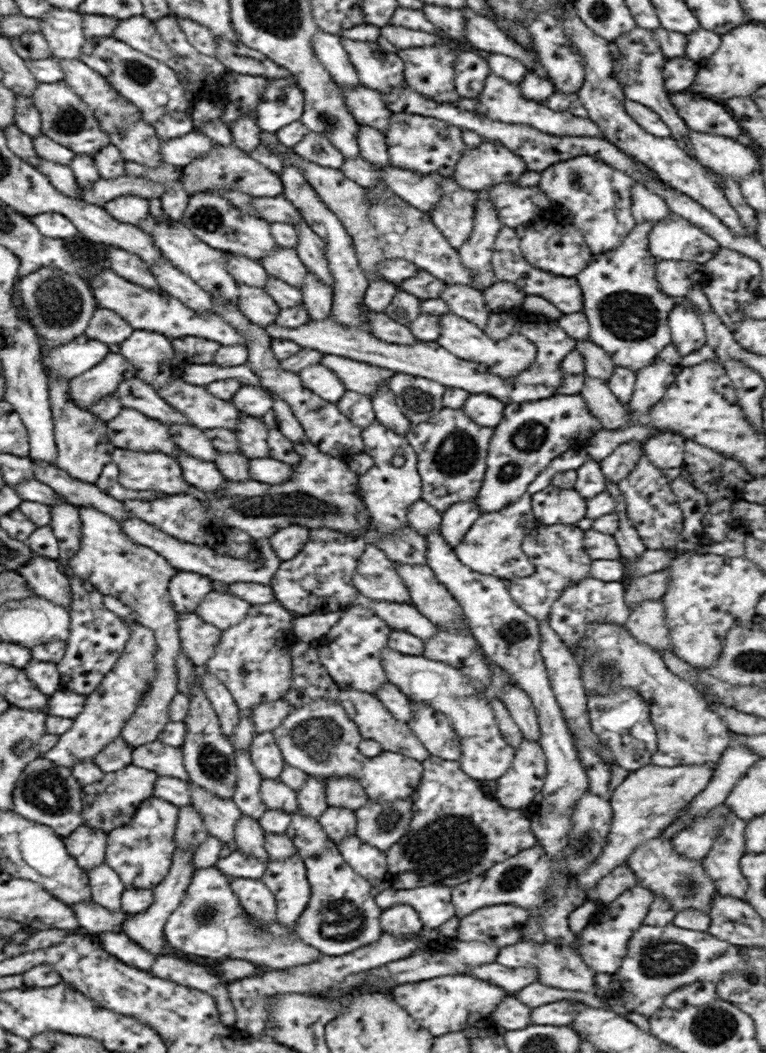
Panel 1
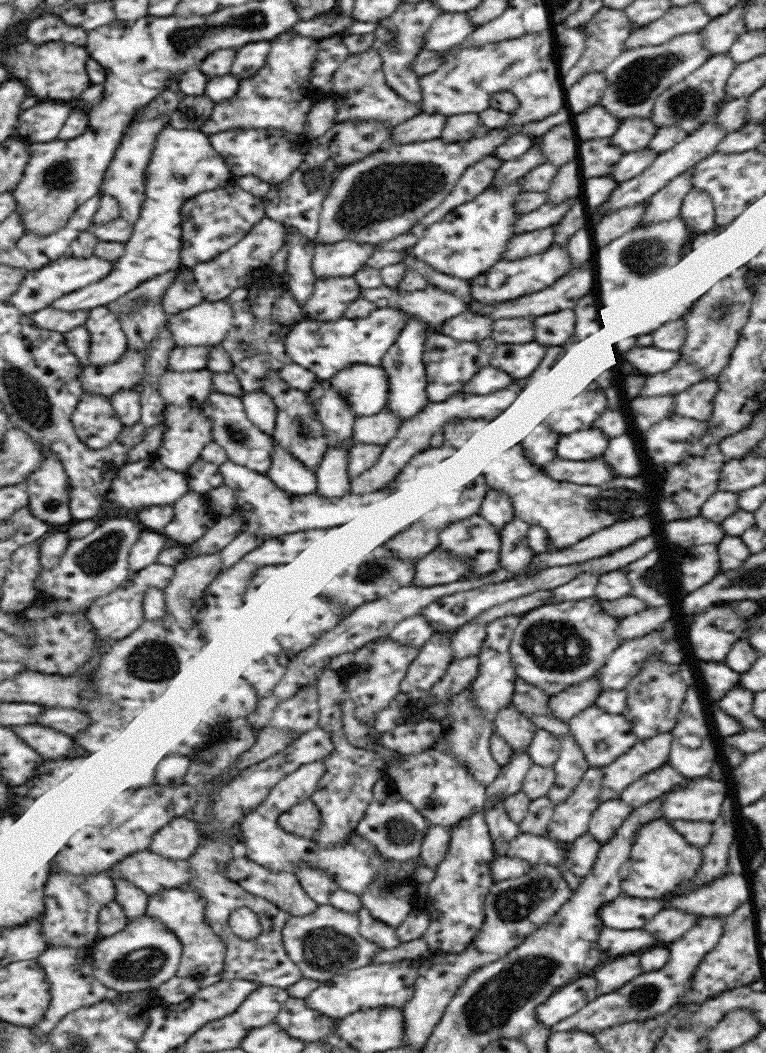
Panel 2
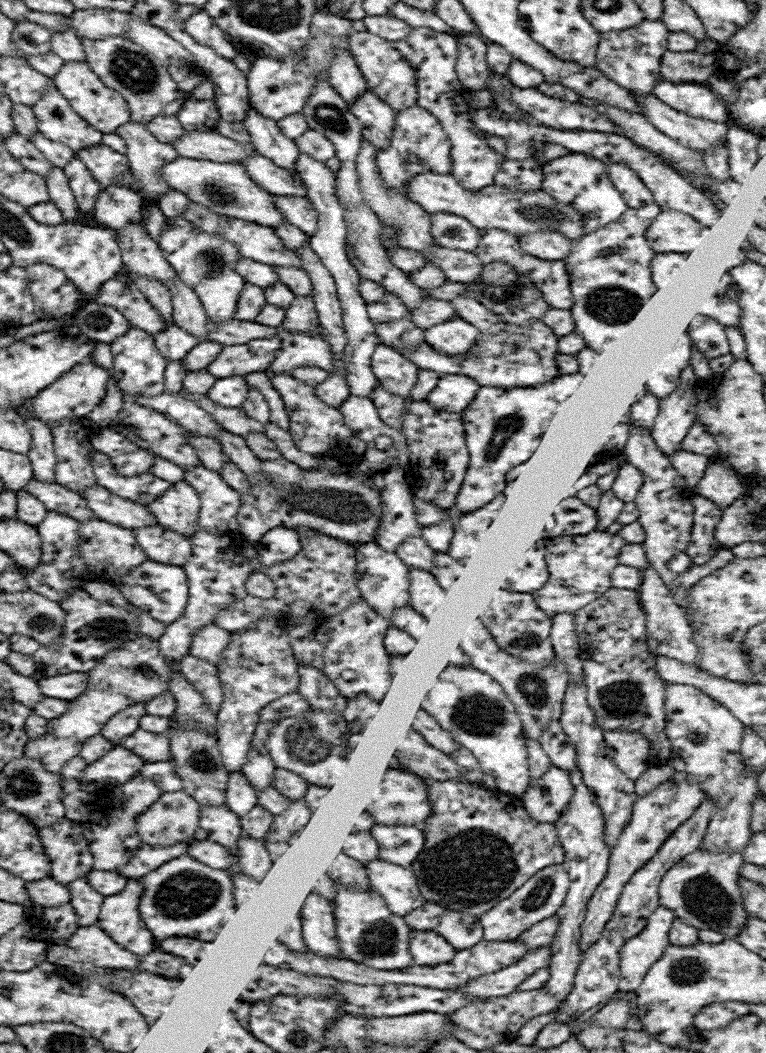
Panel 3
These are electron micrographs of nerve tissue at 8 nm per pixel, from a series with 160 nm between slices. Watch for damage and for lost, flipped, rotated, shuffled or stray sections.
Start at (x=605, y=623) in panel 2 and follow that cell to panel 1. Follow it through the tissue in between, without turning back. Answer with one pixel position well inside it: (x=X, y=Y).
(x=254, y=661)

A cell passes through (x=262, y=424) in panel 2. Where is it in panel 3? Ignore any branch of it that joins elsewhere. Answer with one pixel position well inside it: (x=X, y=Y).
(x=454, y=393)

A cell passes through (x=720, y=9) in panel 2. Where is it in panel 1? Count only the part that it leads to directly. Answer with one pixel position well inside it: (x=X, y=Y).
(x=63, y=29)

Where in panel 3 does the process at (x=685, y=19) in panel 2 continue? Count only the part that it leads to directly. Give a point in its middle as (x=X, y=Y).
(x=136, y=74)

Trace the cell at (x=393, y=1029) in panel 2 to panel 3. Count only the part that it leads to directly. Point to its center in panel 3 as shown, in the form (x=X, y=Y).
(x=483, y=1025)

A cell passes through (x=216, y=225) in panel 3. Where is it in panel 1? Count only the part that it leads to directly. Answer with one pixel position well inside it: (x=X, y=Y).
(x=209, y=216)

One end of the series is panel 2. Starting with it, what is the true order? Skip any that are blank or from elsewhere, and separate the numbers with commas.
2, 1, 3

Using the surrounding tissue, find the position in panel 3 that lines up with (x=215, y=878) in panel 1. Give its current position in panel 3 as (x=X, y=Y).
(x=196, y=865)

